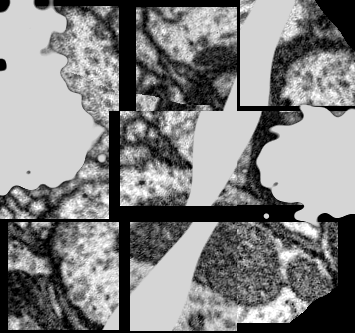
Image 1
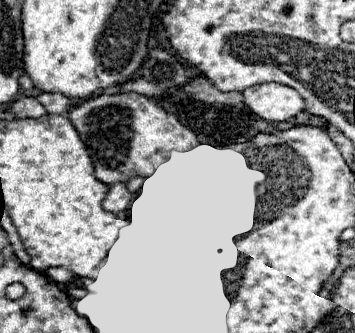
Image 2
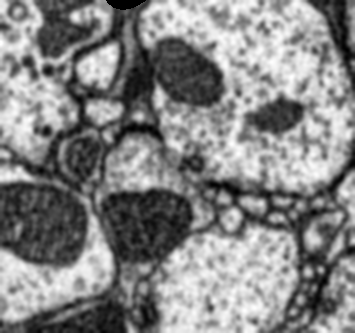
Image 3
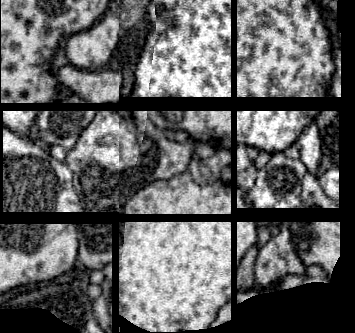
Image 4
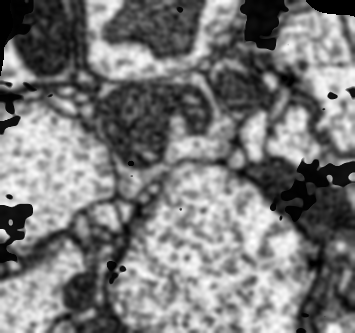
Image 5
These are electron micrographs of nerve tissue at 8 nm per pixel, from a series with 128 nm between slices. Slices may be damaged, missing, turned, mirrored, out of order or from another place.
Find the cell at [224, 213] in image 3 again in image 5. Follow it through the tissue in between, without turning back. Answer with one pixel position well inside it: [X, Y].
[104, 215]

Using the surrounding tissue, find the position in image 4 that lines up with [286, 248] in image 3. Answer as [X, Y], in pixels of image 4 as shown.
[242, 197]

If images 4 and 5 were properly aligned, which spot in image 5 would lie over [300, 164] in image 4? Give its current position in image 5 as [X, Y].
[85, 314]

